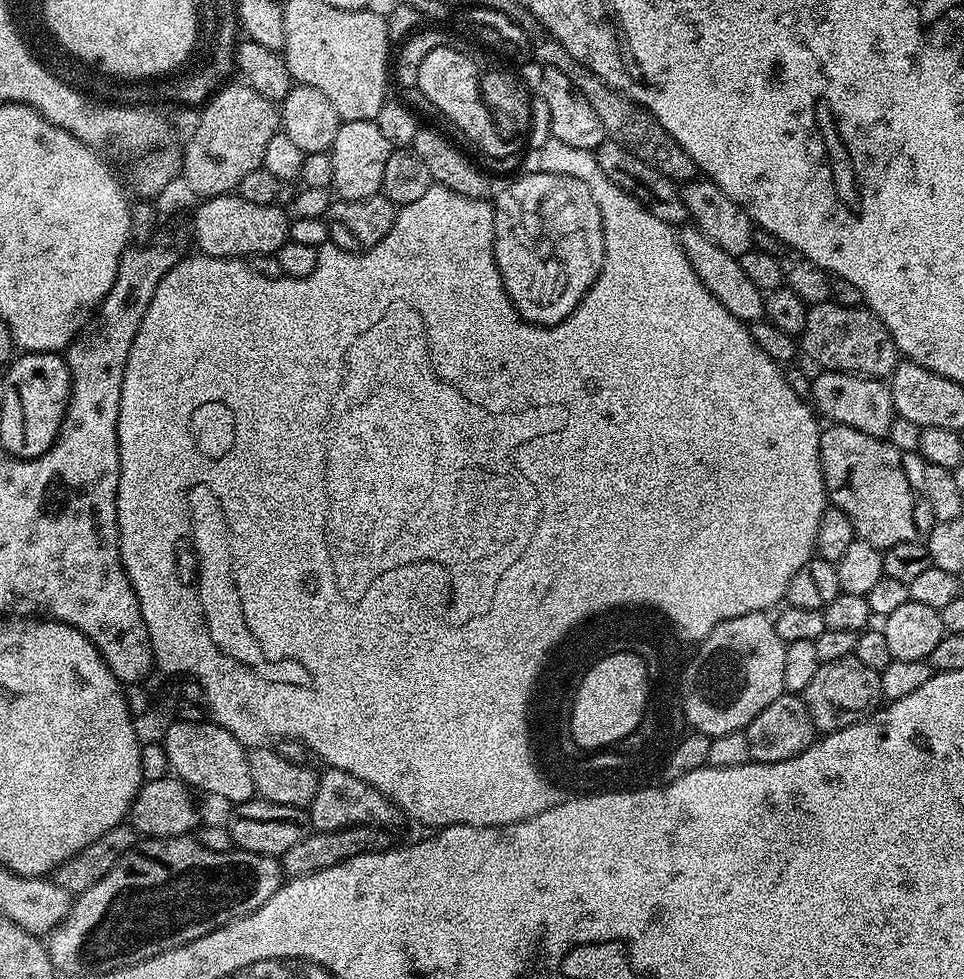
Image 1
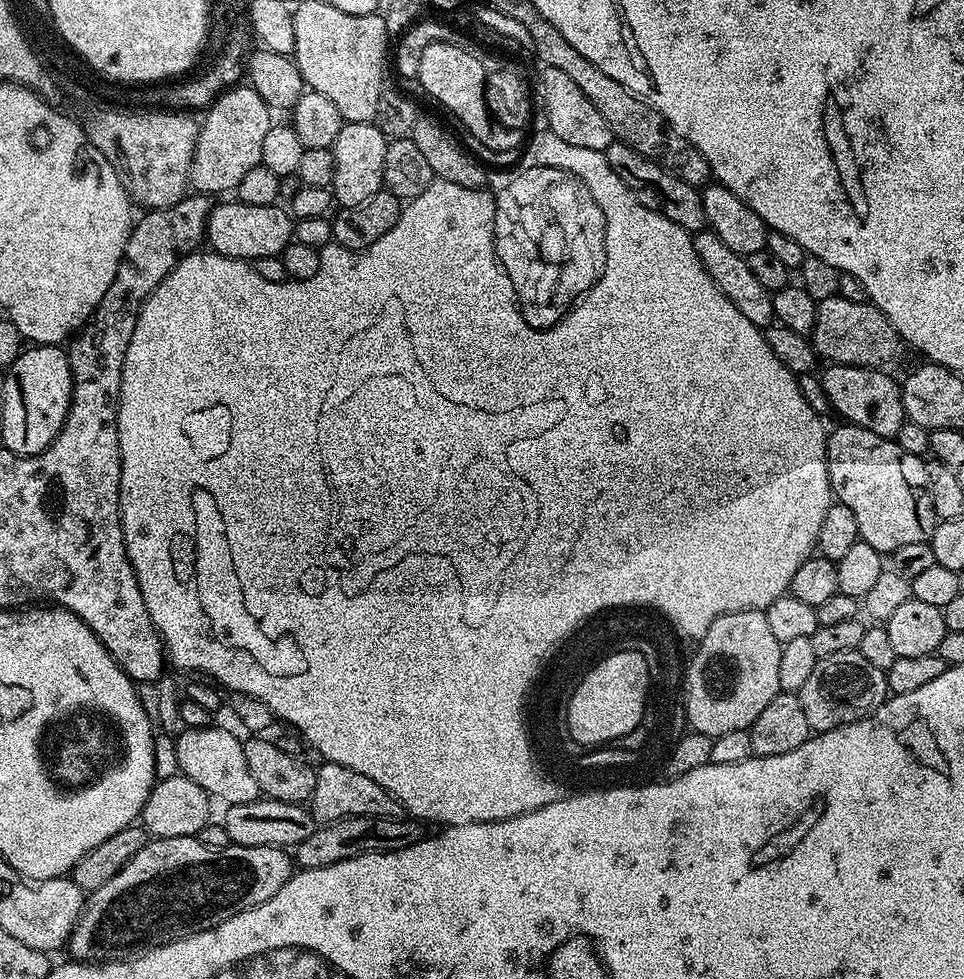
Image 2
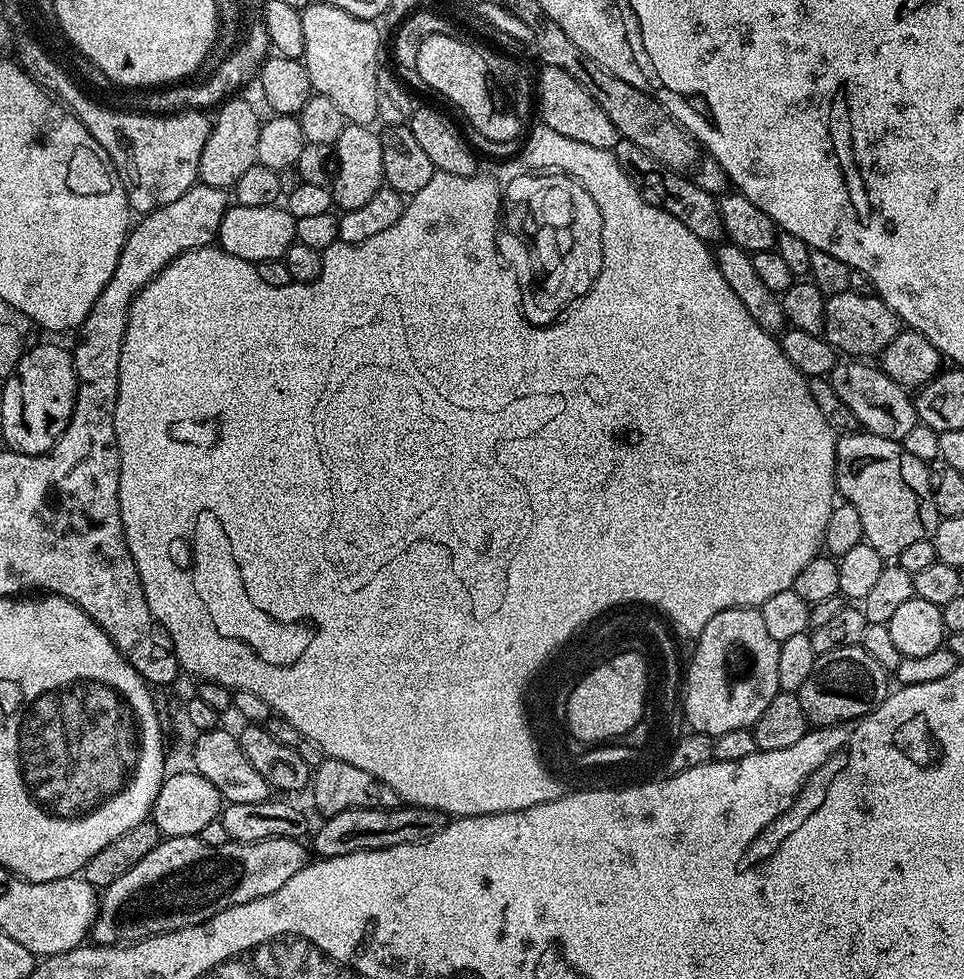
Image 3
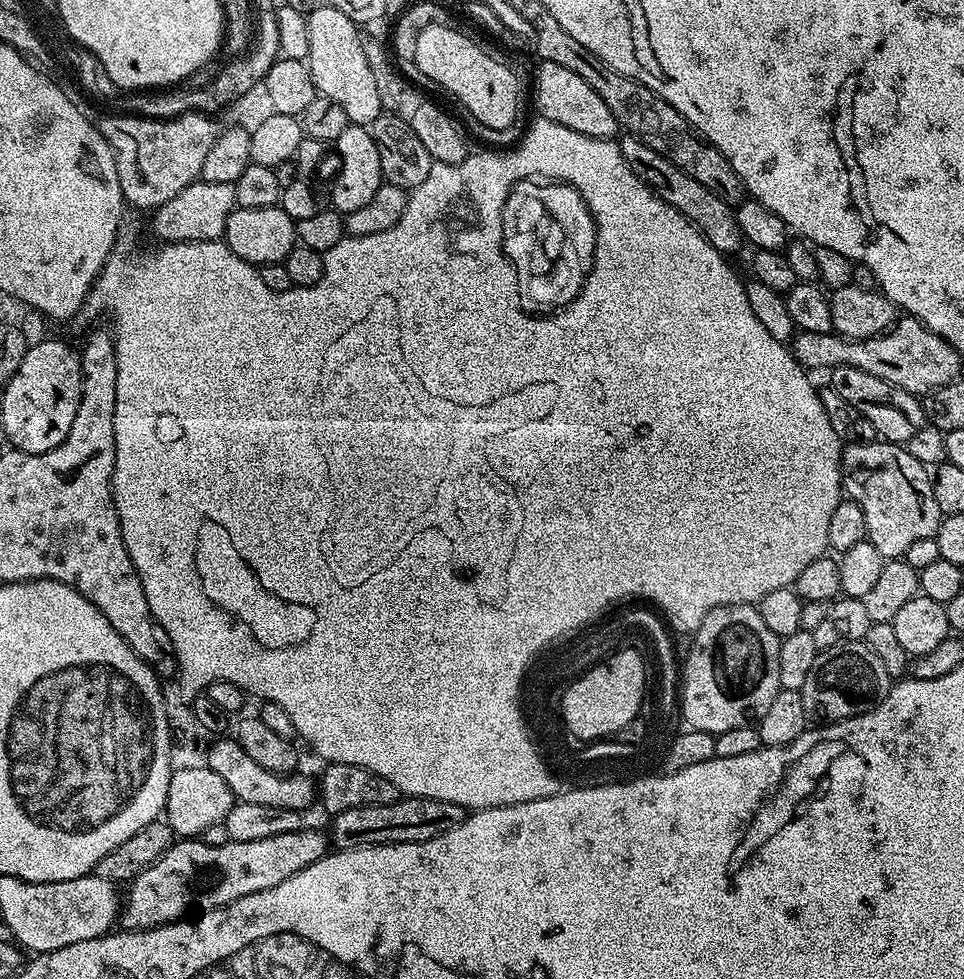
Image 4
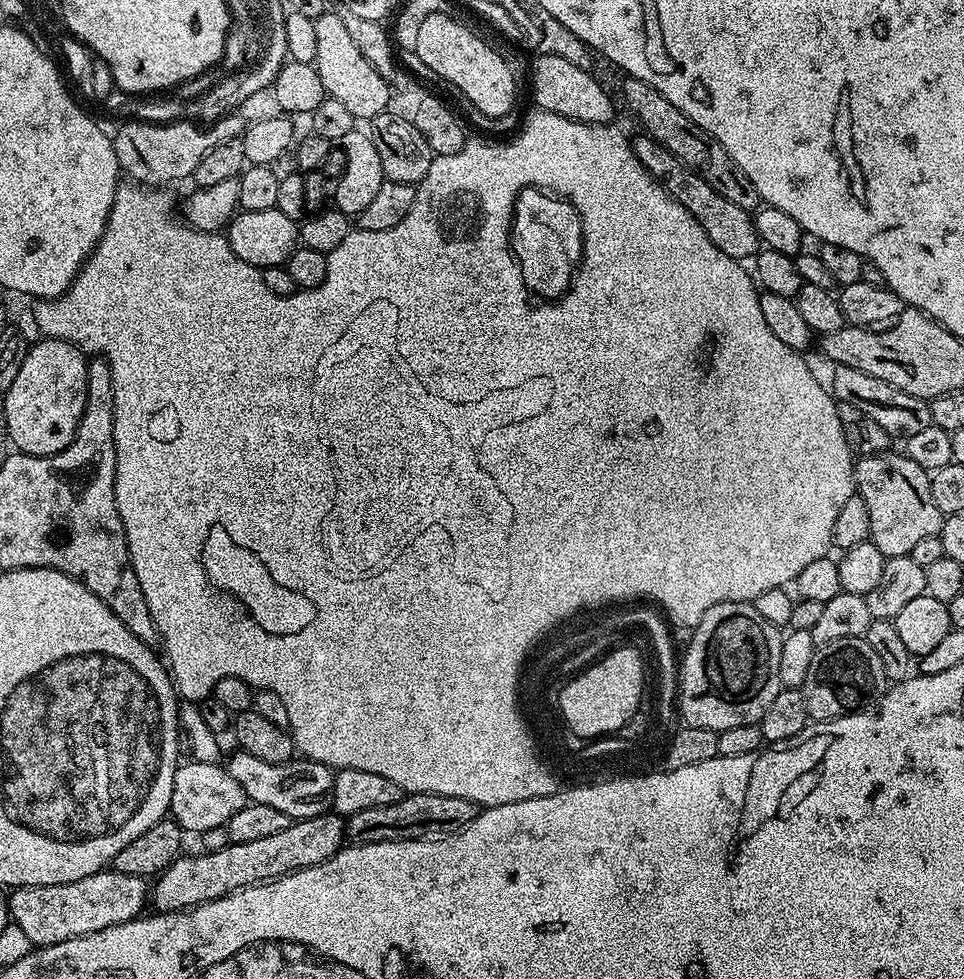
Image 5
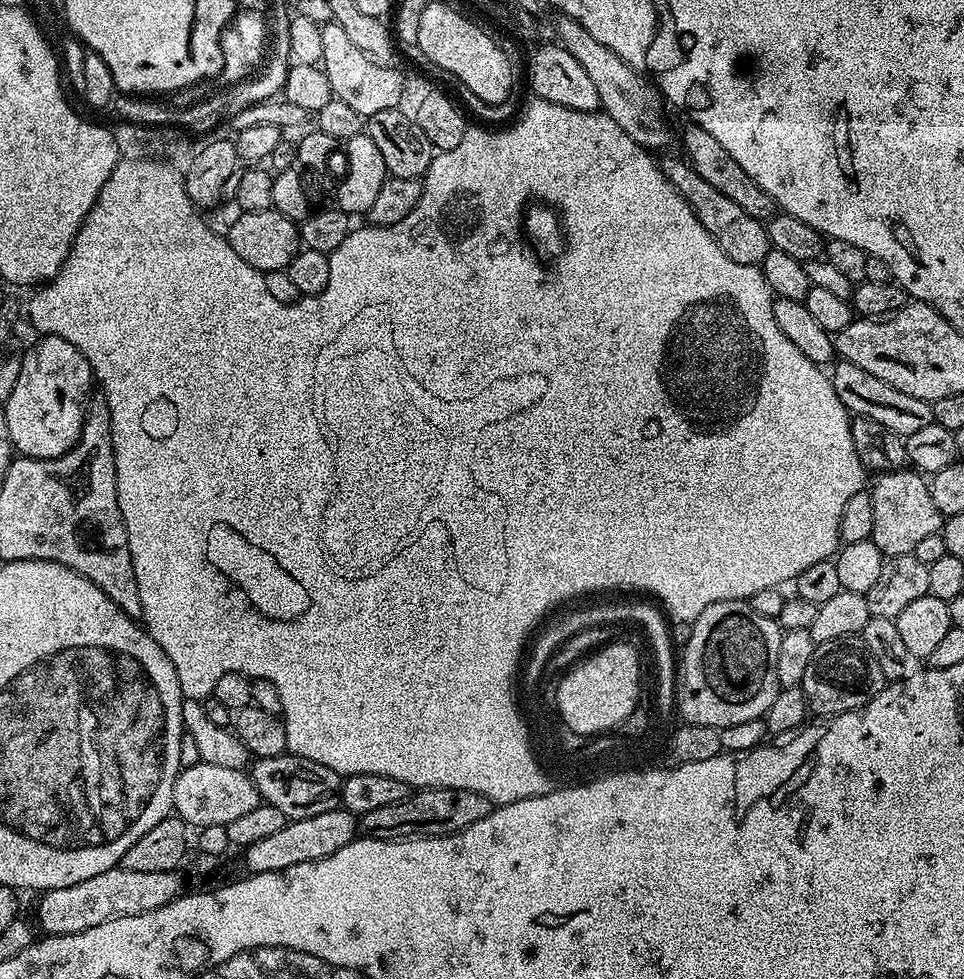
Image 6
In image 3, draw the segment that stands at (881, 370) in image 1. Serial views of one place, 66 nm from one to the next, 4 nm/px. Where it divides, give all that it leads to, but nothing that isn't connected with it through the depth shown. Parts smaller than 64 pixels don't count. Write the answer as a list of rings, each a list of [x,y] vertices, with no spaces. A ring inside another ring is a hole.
[[[847,291],[825,299],[822,335],[836,349],[837,353],[843,354],[845,357],[875,357],[884,351],[886,345],[894,342],[894,338],[901,330],[902,325],[898,317],[890,310],[890,306],[886,306],[886,302],[875,294],[867,296]]]

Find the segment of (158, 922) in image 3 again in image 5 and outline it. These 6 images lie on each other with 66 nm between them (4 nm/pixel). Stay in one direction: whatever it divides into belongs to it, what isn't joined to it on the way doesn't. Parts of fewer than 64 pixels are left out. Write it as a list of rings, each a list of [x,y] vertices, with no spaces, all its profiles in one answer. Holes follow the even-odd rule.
[[[329,810],[314,818],[293,820],[290,826],[286,826],[286,830],[278,830],[278,834],[269,834],[267,838],[257,838],[255,842],[229,842],[222,850],[201,851],[200,856],[181,854],[168,869],[155,877],[150,888],[150,904],[156,912],[183,912],[195,904],[229,896],[251,884],[277,880],[279,876],[318,866],[345,847],[345,844],[345,817]]]

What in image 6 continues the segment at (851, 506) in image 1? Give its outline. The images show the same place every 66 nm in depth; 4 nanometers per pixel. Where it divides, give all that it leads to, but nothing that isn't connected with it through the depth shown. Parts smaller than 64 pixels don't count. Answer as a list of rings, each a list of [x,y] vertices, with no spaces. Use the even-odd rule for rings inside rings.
[[[889,470],[881,472],[870,484],[874,502],[874,530],[872,541],[885,558],[910,556],[915,553],[918,542],[930,534],[941,531],[942,517],[934,506],[929,481],[915,470]]]

